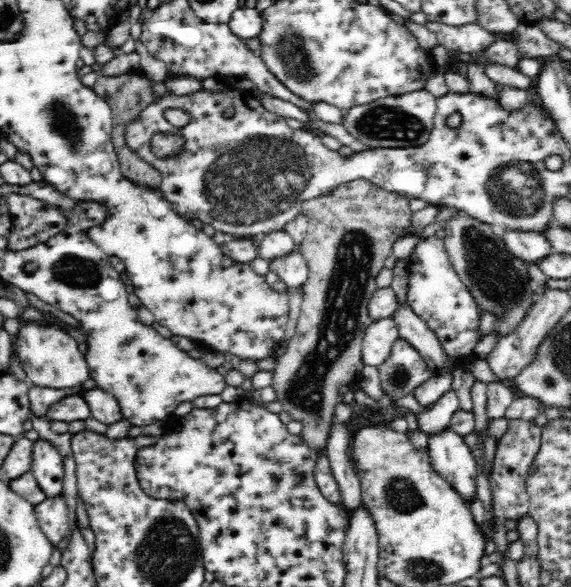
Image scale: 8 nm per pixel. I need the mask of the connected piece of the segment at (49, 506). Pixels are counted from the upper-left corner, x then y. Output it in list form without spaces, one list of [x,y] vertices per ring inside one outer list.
[[[62,496],[46,498],[34,507],[42,532],[54,545],[68,534],[68,506]]]

